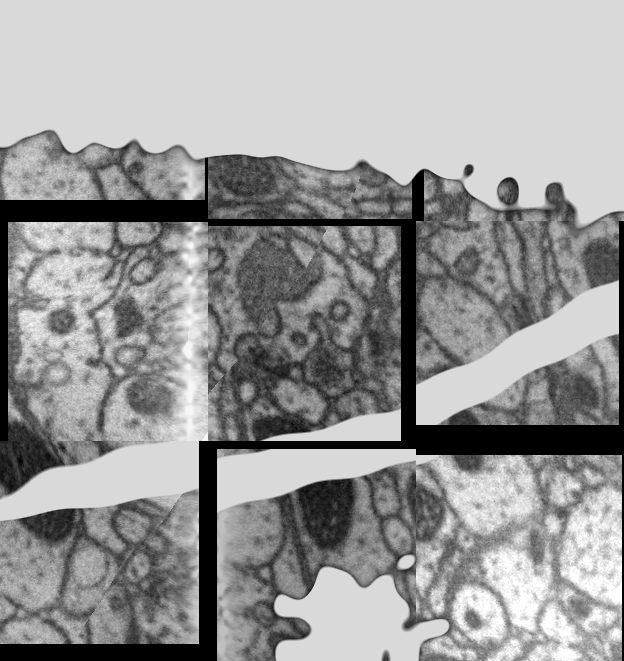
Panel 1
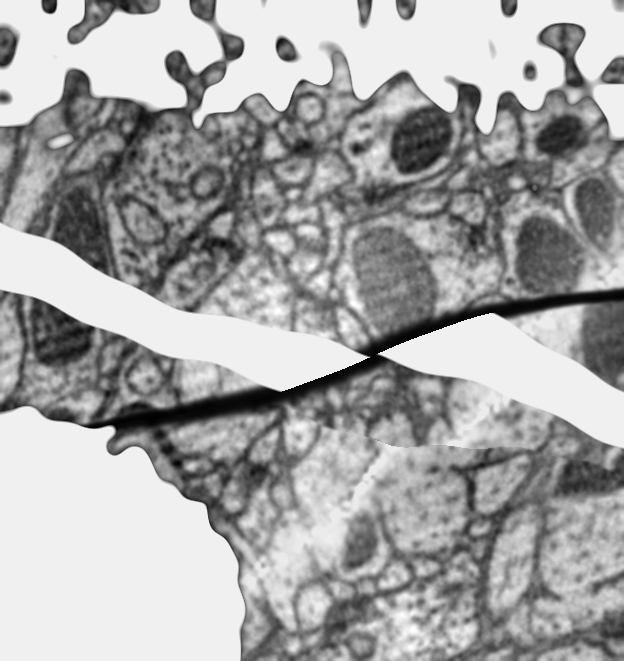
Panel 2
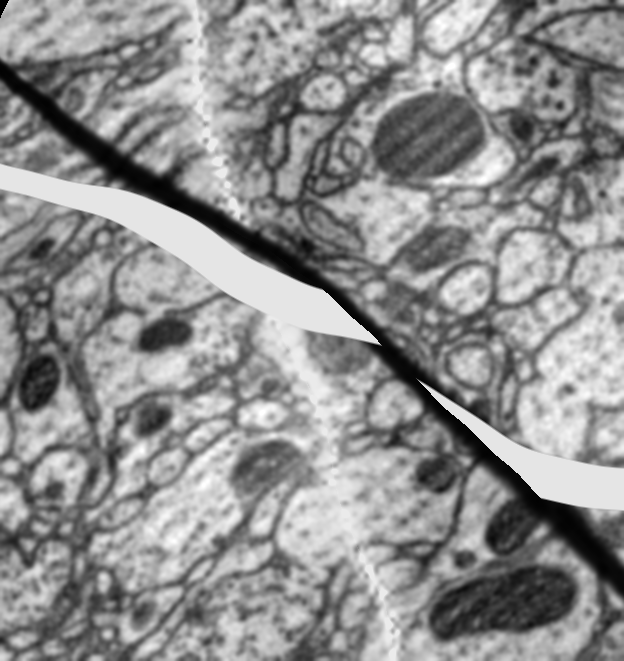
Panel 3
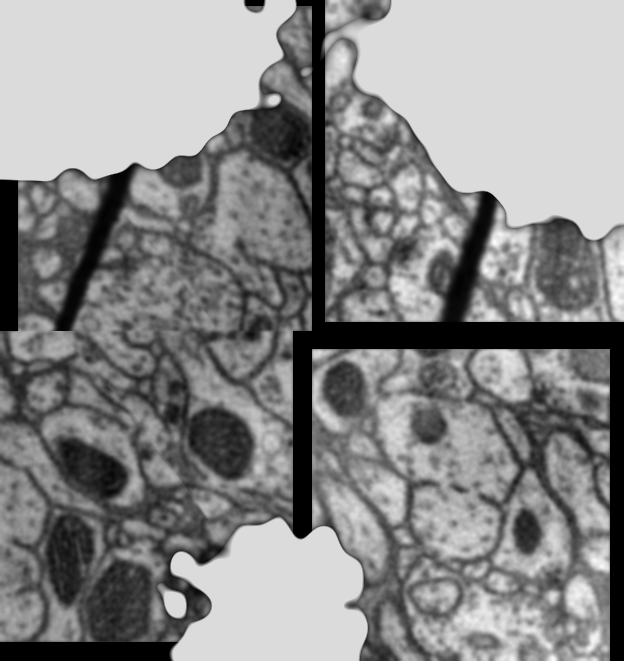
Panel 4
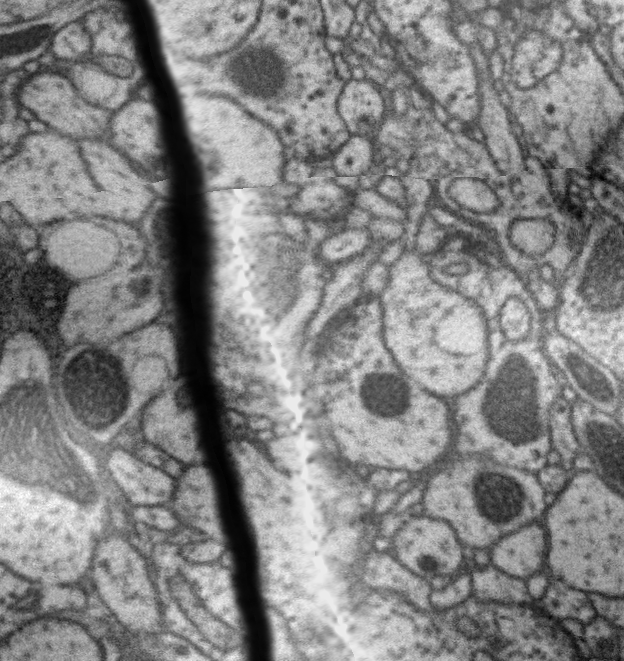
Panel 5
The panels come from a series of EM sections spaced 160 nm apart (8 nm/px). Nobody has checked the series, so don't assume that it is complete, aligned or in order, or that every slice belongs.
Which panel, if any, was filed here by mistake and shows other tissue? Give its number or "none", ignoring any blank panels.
none

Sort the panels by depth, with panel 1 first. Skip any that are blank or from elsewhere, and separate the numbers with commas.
1, 3, 5, 2, 4

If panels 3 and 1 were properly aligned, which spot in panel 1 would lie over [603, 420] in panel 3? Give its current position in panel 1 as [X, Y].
[12, 257]

